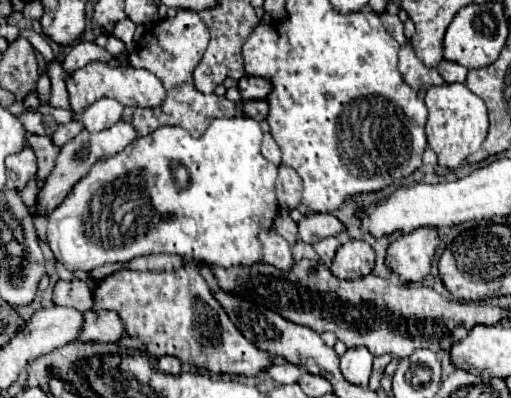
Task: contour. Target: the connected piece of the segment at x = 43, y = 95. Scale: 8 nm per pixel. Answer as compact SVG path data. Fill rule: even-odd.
M42 75L42 77L40 77L36 93L38 93L40 103L42 103L42 105L48 105L48 99L50 99L50 79L48 79L48 75Z

